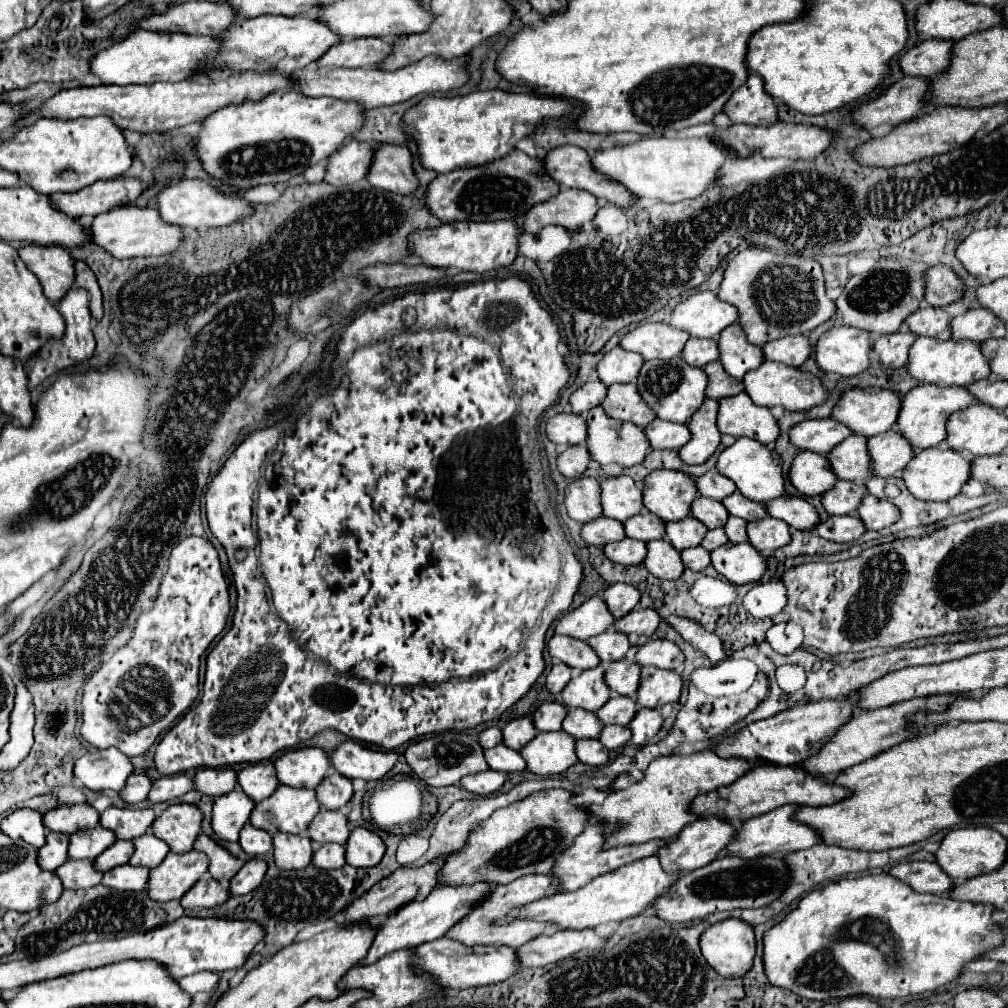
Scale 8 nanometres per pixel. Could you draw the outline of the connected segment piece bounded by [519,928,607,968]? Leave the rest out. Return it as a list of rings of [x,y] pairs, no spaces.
[[[557,930],[551,934],[537,936],[529,944],[519,948],[519,960],[525,968],[545,966],[559,962],[579,950],[601,950],[607,938],[599,936],[595,930]]]

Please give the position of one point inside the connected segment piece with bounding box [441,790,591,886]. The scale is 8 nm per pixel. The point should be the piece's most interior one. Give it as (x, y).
(525, 838)

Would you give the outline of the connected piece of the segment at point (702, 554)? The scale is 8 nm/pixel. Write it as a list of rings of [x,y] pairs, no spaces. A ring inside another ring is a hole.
[[[695,546],[695,548],[687,548],[681,552],[681,560],[683,560],[683,566],[685,568],[691,568],[695,572],[701,572],[705,570],[709,564],[711,564],[711,558],[709,558],[709,552],[701,546]]]

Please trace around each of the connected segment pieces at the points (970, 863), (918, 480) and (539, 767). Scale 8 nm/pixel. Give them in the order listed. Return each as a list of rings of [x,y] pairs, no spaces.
[[[957,828],[951,830],[945,840],[941,842],[941,848],[937,850],[937,864],[959,882],[965,882],[969,878],[975,878],[979,874],[995,872],[1003,866],[1007,856],[1007,838],[1001,836],[993,828]]]
[[[927,448],[923,452],[917,452],[911,462],[903,468],[903,482],[907,486],[907,490],[919,498],[919,500],[931,500],[931,502],[945,502],[949,498],[953,498],[955,494],[961,492],[961,486],[969,480],[971,476],[971,464],[969,460],[951,450],[951,448],[945,448],[945,450],[939,450],[939,448]]]
[[[561,730],[539,732],[519,754],[527,762],[527,772],[541,778],[561,774],[577,762],[575,738]]]

